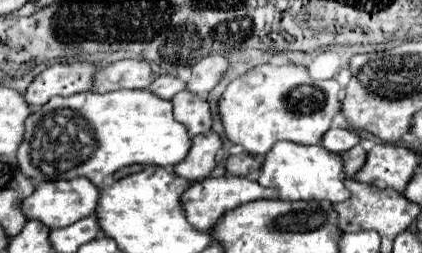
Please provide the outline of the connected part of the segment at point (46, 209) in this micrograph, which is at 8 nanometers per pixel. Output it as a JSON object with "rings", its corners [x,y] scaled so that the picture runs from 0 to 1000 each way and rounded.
{"rings":[[[180,700],[175,715],[109,715],[90,731],[81,763],[52,794],[47,818],[62,866],[85,866],[114,905],[137,905],[213,858],[223,842],[223,810],[232,810],[232,747],[199,700]]]}

